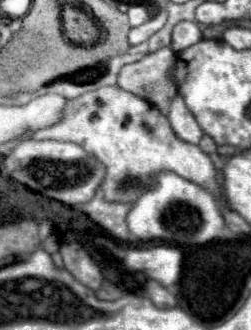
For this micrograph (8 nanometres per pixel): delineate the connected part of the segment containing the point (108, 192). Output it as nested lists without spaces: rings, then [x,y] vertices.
[[[103,87],[71,99],[67,103],[65,117],[57,125],[33,133],[33,139],[71,141],[99,157],[99,161],[107,165],[107,177],[101,189],[109,201],[135,201],[135,197],[151,185],[151,177],[159,171],[173,171],[197,185],[203,185],[213,195],[219,195],[215,167],[209,155],[203,153],[199,145],[185,143],[175,137],[167,117],[163,117],[157,107],[119,87]]]

